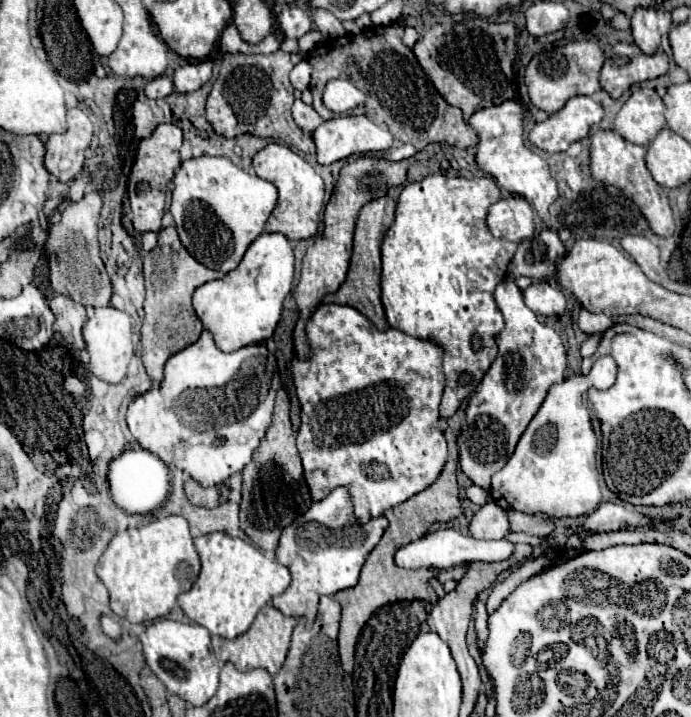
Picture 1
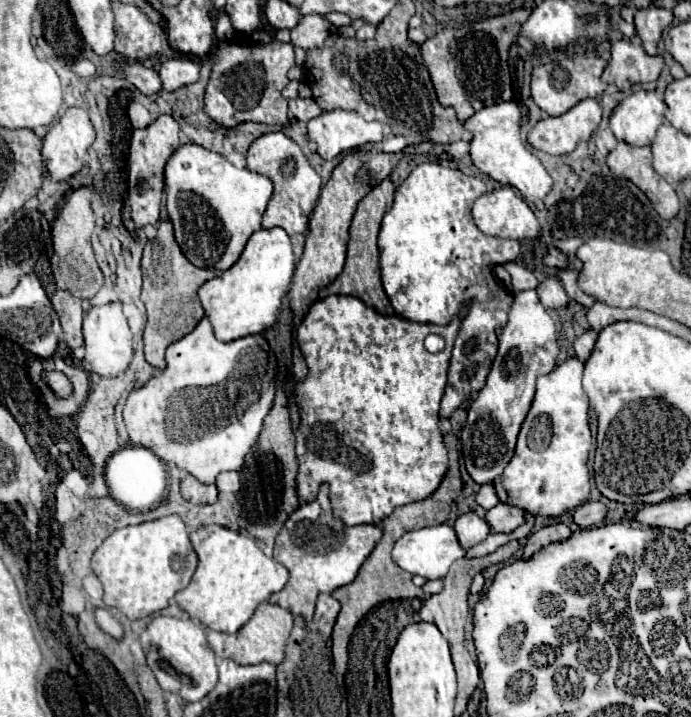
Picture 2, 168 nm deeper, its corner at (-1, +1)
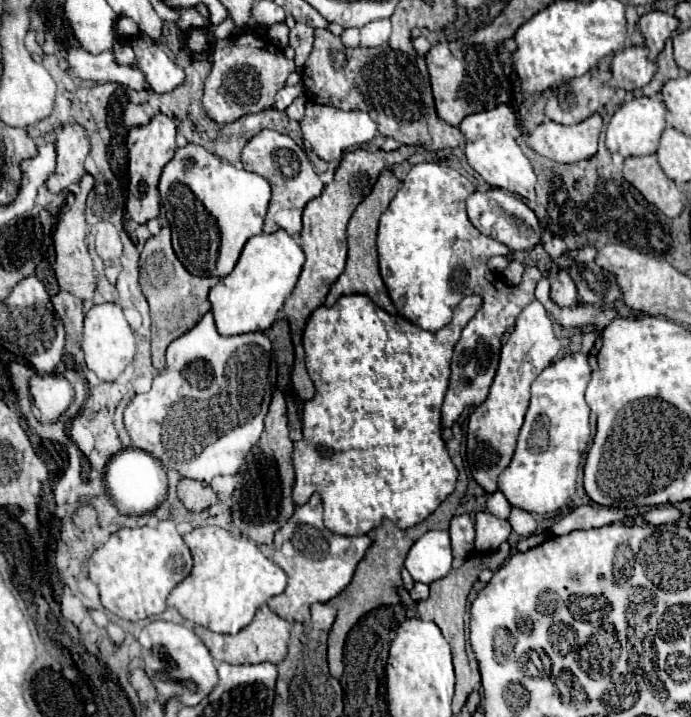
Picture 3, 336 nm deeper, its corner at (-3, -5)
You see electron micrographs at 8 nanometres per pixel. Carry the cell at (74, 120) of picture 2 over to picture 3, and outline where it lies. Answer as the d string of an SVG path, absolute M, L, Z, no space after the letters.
M64 124L58 130L56 152L58 152L58 166L54 176L50 176L46 182L46 188L52 194L58 194L66 190L70 184L80 182L80 178L86 174L84 158L90 152L90 142L86 138L84 128L80 124Z

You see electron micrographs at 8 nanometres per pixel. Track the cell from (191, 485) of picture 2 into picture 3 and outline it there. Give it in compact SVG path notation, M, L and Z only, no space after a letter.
M182 478L178 482L178 498L182 500L186 510L190 510L190 512L206 510L218 502L218 498L210 486L202 486L200 482L190 480L190 478Z

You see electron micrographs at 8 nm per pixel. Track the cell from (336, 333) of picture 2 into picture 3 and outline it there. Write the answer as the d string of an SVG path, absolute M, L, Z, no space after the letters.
M366 294L342 296L334 306L314 310L304 328L302 342L316 396L304 404L304 438L294 444L294 504L304 504L318 492L324 504L324 526L340 536L360 536L378 528L384 518L402 530L416 526L454 492L458 472L442 440L440 408L448 390L452 348L480 304L482 298L476 294L466 296L454 310L452 322L436 332L428 332L402 316L388 314Z

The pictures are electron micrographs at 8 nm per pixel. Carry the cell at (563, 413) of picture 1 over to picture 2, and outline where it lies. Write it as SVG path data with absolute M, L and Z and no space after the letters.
M568 358L566 362L558 364L548 376L538 378L536 396L522 424L516 452L510 464L504 468L502 476L494 480L494 488L496 488L500 502L518 506L530 512L532 516L560 516L588 502L590 472L588 472L586 462L588 462L588 454L592 446L592 432L588 426L588 396L582 390L582 368L584 364L578 358Z

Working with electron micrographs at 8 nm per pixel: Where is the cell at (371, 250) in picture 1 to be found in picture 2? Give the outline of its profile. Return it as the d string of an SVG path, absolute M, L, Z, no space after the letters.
M384 180L380 186L376 186L360 204L358 210L352 218L350 226L350 242L348 242L348 256L346 256L346 266L342 274L324 290L320 290L320 298L332 296L332 294L344 294L344 296L356 296L360 298L366 306L374 308L380 314L392 314L392 306L386 298L386 292L380 282L380 266L378 266L378 246L376 238L380 232L380 224L384 214L390 208L390 202L394 198L394 184L390 180Z

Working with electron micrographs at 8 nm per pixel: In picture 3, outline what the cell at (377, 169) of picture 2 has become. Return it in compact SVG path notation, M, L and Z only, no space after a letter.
M400 146L394 152L384 150L364 150L356 148L344 154L334 180L322 190L322 194L314 200L310 200L302 214L302 232L300 232L300 246L306 254L306 264L302 268L302 274L298 278L298 284L292 292L292 296L284 302L284 316L292 330L292 342L294 342L294 370L292 370L292 384L302 400L310 400L314 396L314 384L306 372L304 366L304 350L302 350L302 330L310 314L324 304L326 294L330 286L338 280L338 276L344 270L346 264L346 224L356 210L356 206L370 194L374 182L378 180L380 172L384 168L392 168L396 162L404 162L410 154L414 154L412 146Z

